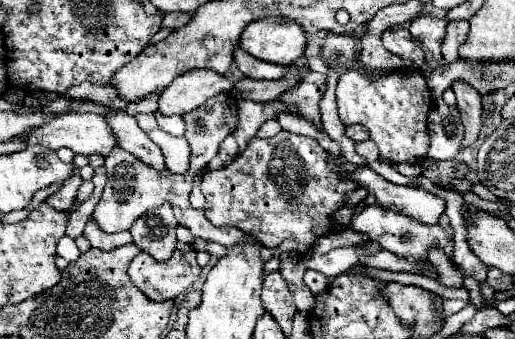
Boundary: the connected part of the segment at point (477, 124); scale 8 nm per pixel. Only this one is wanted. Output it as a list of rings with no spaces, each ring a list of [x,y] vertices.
[[[458,79],[452,83],[452,91],[456,93],[458,101],[458,113],[464,125],[464,139],[462,139],[462,149],[470,147],[480,133],[482,127],[482,109],[480,109],[480,93],[468,85],[466,81]]]

